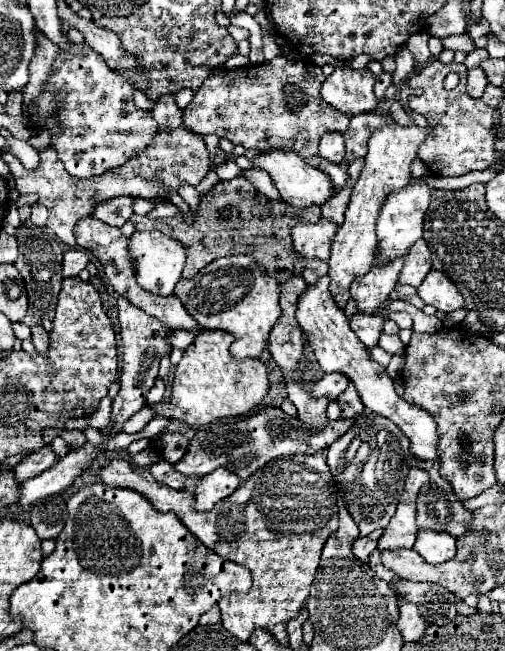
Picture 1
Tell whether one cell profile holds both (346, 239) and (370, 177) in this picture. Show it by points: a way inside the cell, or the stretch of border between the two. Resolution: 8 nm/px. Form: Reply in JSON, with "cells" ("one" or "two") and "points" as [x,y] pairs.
{"cells":"one","points":[[361,221]]}

